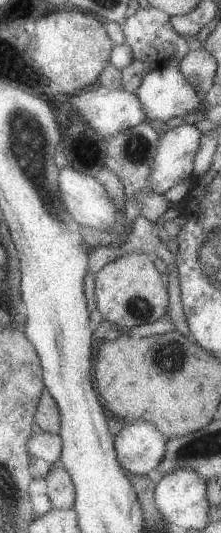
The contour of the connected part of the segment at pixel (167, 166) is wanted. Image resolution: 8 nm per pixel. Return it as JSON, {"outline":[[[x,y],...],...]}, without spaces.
{"outline":[[[182,123],[178,127],[172,127],[171,130],[166,130],[160,138],[158,137],[154,164],[151,168],[150,176],[146,180],[146,186],[150,190],[159,195],[163,195],[174,184],[182,182],[185,178],[192,179],[192,160],[194,160],[194,154],[198,152],[200,135],[200,131],[194,125]]]}

